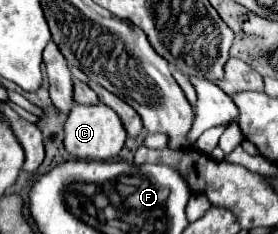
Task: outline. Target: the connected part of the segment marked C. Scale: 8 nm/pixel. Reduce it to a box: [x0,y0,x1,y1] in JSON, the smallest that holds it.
[64,105,126,161]

